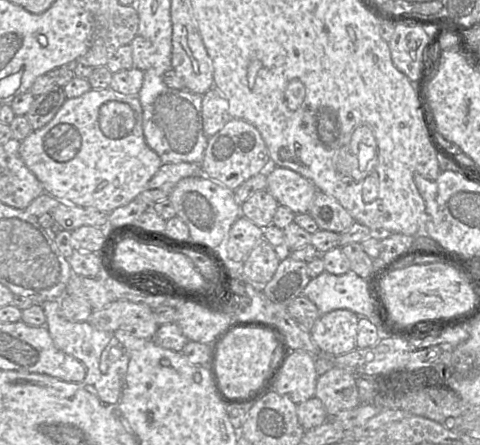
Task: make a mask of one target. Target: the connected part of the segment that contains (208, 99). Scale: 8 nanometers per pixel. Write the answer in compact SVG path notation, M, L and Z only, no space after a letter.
M214 87L202 95L202 121L205 135L210 138L231 120L228 100Z

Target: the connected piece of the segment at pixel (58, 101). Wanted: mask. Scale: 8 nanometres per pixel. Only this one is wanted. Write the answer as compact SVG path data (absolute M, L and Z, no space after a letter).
M53 86L49 91L36 96L25 115L33 130L48 124L67 100L63 87Z

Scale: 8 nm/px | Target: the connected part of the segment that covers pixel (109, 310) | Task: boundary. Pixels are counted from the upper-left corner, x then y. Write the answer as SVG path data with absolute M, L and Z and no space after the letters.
M115 300L99 310L93 310L87 322L101 331L123 330L143 339L152 339L160 326L152 308L128 300Z

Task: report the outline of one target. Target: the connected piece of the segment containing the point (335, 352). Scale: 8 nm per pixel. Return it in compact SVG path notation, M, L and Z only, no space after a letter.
M333 310L317 319L309 333L313 342L321 352L333 356L340 356L357 348L356 339L358 321L359 316L350 310Z

